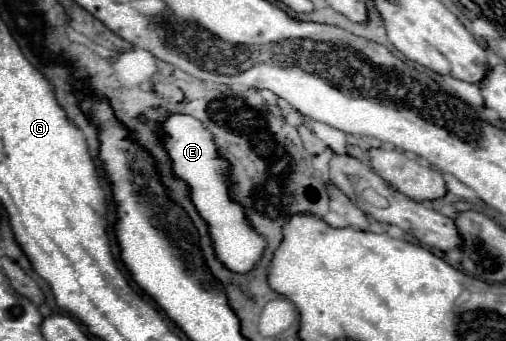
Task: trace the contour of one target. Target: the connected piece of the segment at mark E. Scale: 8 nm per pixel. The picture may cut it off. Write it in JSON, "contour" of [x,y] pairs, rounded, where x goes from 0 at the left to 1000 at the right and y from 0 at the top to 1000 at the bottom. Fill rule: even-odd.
{"contour":[[[375,337],[332,343],[332,355],[320,367],[320,390],[324,390],[324,431],[340,466],[340,496],[348,519],[364,525],[375,543],[379,554],[375,578],[391,625],[399,630],[399,642],[407,642],[415,666],[415,695],[431,760],[466,801],[494,795],[518,748],[522,701],[490,660],[478,607],[455,589],[451,525],[447,525],[455,490],[443,466],[427,455],[427,425],[419,413],[419,396],[403,378],[395,355],[387,355]]]}

